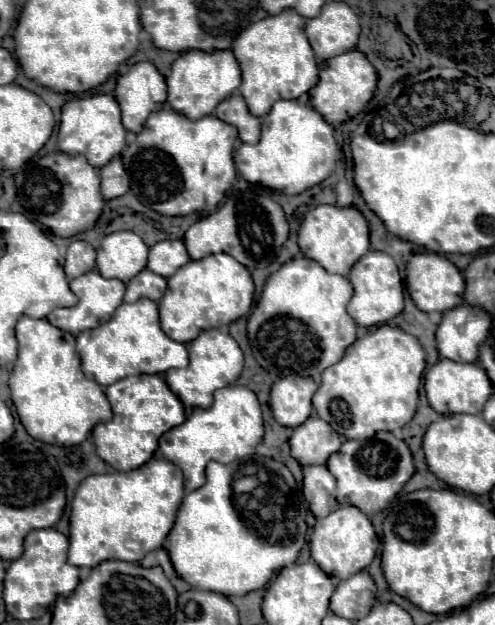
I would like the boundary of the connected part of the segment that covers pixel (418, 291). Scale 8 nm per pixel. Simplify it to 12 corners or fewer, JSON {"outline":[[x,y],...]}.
{"outline":[[416,253],[406,287],[418,309],[464,301],[464,277],[448,257]]}

